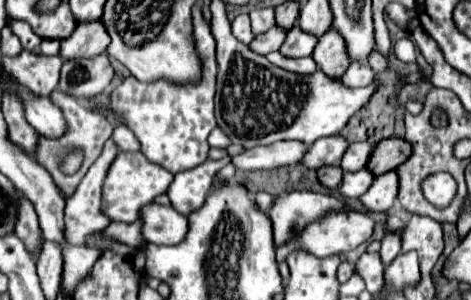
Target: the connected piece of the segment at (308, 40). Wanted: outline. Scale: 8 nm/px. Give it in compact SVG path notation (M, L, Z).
M298 24L292 26L292 30L286 36L286 42L282 44L280 52L290 56L290 58L302 58L302 56L312 56L314 46L318 44L318 38L312 34L306 34L304 30L298 30Z

